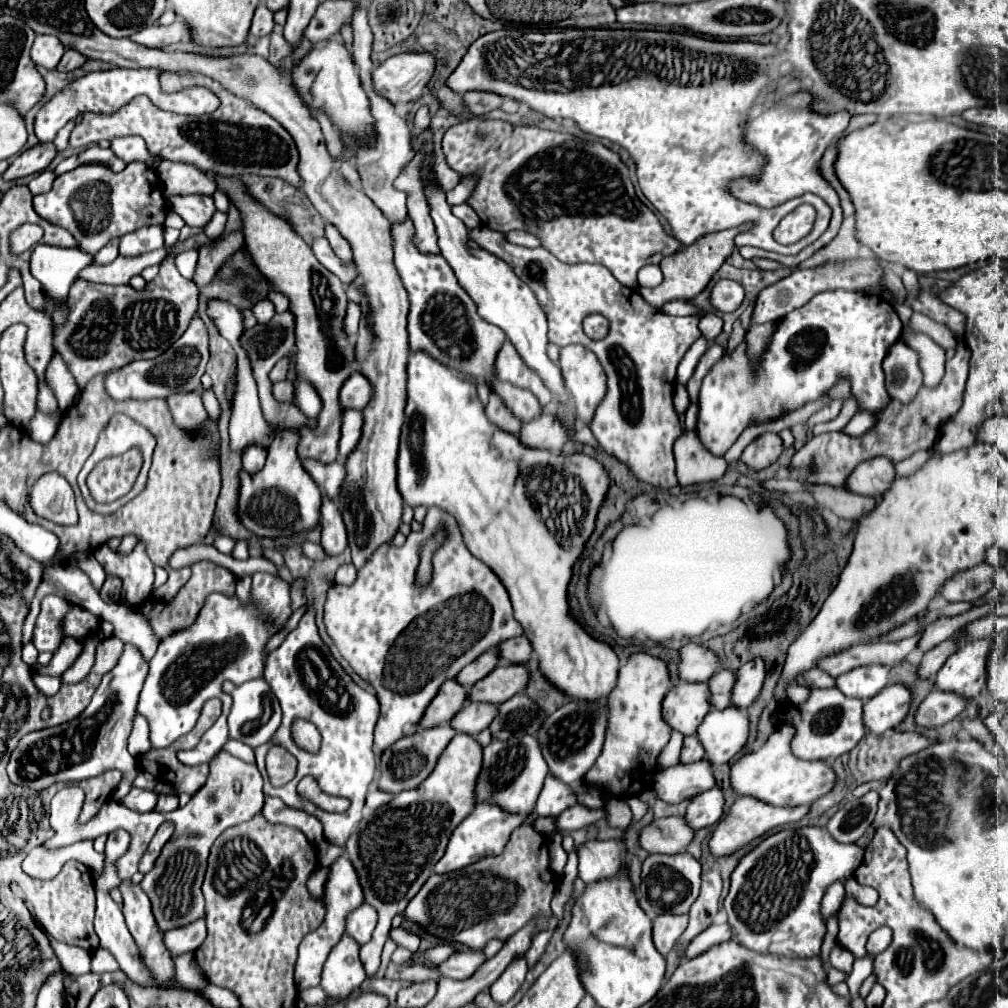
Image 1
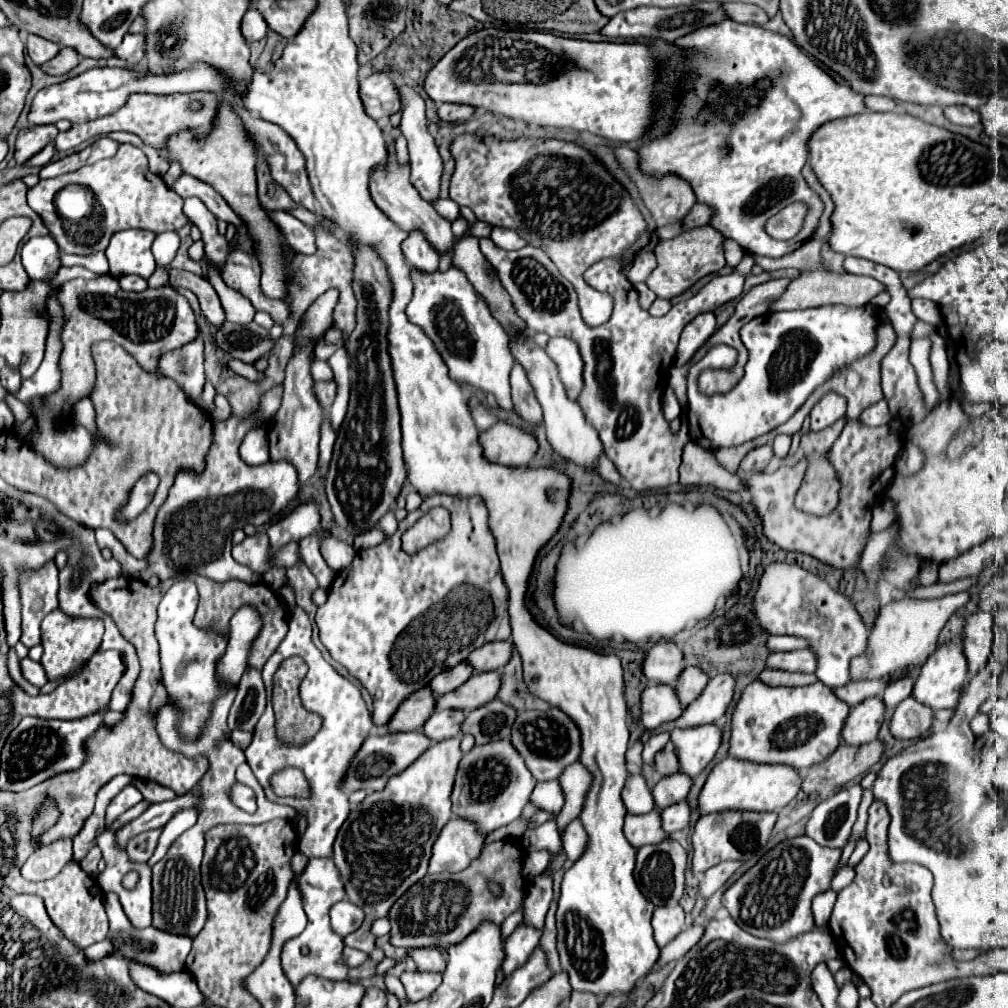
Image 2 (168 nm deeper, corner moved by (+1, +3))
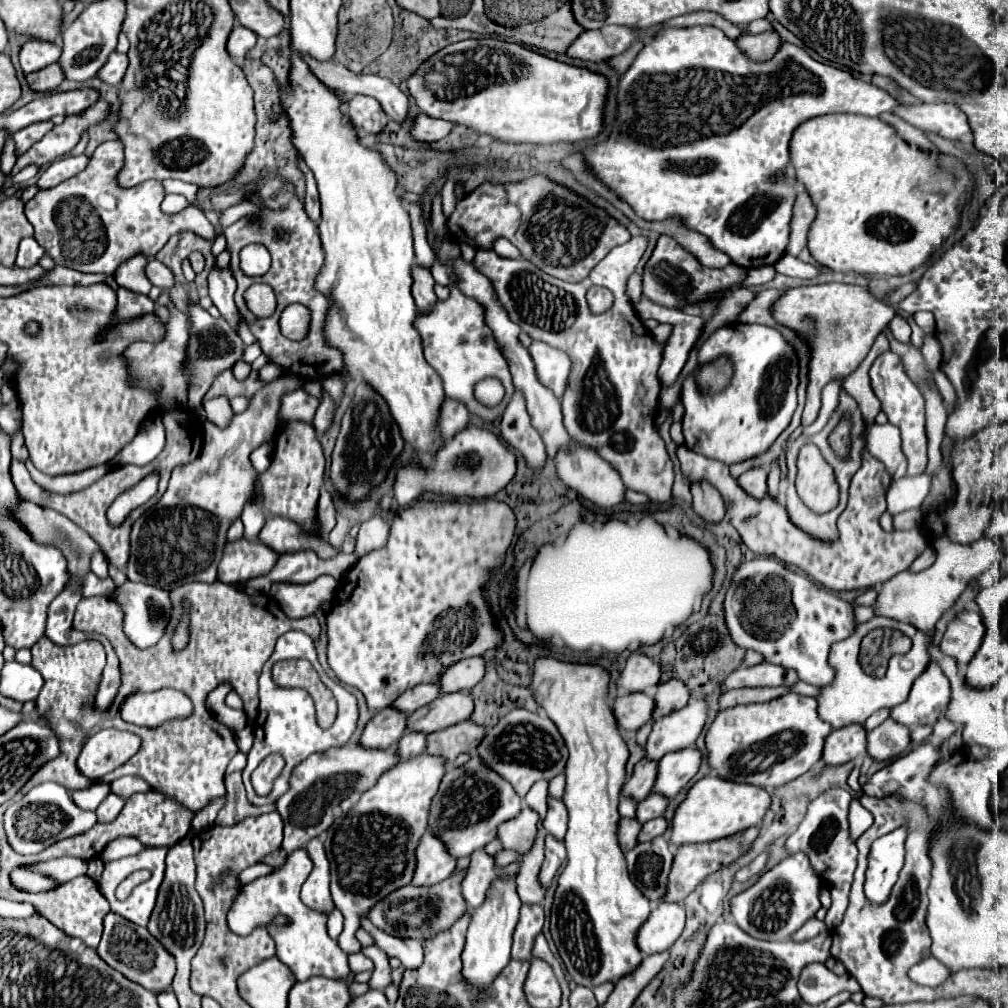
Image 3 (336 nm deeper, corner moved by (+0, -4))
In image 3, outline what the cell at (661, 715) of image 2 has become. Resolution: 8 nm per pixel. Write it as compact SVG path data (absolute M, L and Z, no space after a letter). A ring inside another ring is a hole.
M625 694L617 696L613 704L613 716L619 730L637 730L653 714L653 698L647 694Z

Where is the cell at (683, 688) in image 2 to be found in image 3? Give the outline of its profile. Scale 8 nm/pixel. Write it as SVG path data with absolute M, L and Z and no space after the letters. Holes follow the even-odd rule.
M665 682L659 684L657 694L655 694L655 710L653 710L653 720L667 716L675 710L681 710L689 702L689 690L681 686L681 682Z

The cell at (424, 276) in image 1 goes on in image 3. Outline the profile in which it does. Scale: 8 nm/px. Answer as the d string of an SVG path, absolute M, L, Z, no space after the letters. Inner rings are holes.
M451 286L451 296L445 302L437 302L429 314L419 314L415 326L423 338L427 362L443 378L445 396L461 400L471 414L483 418L485 422L493 422L497 416L501 416L515 390L511 384L509 364L485 322L485 308L475 298L465 296L457 286ZM483 378L497 378L505 388L505 398L495 408L479 404L473 396L473 386Z

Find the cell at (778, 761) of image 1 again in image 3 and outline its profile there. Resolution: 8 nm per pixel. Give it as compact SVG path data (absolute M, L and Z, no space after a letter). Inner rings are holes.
M705 776L703 780L695 782L685 800L675 808L673 816L673 830L671 830L671 844L697 844L697 842L713 842L757 826L769 808L769 792L759 786L745 786L725 782L723 778Z

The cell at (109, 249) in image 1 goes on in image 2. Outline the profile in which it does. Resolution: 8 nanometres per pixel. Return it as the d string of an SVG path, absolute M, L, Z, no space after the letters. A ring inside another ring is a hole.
M94 251L90 255L64 255L62 265L82 265L100 275L108 273L108 261L106 261L104 251Z

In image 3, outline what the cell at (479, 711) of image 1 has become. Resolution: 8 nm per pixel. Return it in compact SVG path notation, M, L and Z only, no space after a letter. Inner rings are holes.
M403 734L403 738L395 746L395 752L397 752L399 760L403 762L403 760L409 760L417 754L423 754L425 738L427 738L427 734Z

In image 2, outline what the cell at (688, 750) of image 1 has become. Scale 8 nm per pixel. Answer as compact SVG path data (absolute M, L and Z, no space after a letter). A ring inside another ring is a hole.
M668 743L658 755L656 755L656 769L660 775L672 775L680 769L680 763L678 763L678 753L676 753L676 747L674 743Z

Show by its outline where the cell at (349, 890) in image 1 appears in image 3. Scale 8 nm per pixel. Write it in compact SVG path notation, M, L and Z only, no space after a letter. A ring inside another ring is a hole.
M305 848L291 852L287 860L279 868L275 868L271 874L261 876L239 890L239 894L235 896L227 912L227 924L231 932L239 936L247 936L255 928L265 928L277 944L277 958L293 970L297 980L307 980L311 976L325 976L333 980L345 978L349 976L347 954L337 946L333 938L329 938L325 930L327 916L305 908L305 904L299 898L301 886L311 874L311 870L313 870L313 862L307 858ZM277 916L285 916L287 924L275 926L273 920Z

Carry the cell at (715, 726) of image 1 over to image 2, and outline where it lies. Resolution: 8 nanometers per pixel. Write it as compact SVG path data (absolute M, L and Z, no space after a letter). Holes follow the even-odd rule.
M708 723L700 727L674 729L672 743L676 745L676 751L680 755L680 771L696 777L706 769L706 765L720 749L722 727Z

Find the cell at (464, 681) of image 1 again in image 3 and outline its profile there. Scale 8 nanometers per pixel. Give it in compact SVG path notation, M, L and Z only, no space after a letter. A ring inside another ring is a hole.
M421 684L421 686L415 686L411 690L405 690L393 704L391 708L399 710L401 714L411 714L415 712L417 708L429 704L433 698L439 696L439 690L437 690L437 684Z

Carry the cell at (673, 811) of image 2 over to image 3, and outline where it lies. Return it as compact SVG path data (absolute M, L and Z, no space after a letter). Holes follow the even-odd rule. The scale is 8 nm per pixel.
M665 818L649 820L649 822L643 824L643 828L641 828L639 836L637 836L637 842L645 842L645 840L649 842L649 840L653 840L655 836L665 834L665 830L667 830L667 820L665 820Z

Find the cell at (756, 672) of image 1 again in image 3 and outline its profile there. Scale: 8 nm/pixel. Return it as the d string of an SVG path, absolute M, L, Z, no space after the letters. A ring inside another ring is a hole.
M691 700L683 710L653 722L653 730L645 744L645 758L659 760L669 752L689 748L701 734L707 718L707 706L701 700Z

